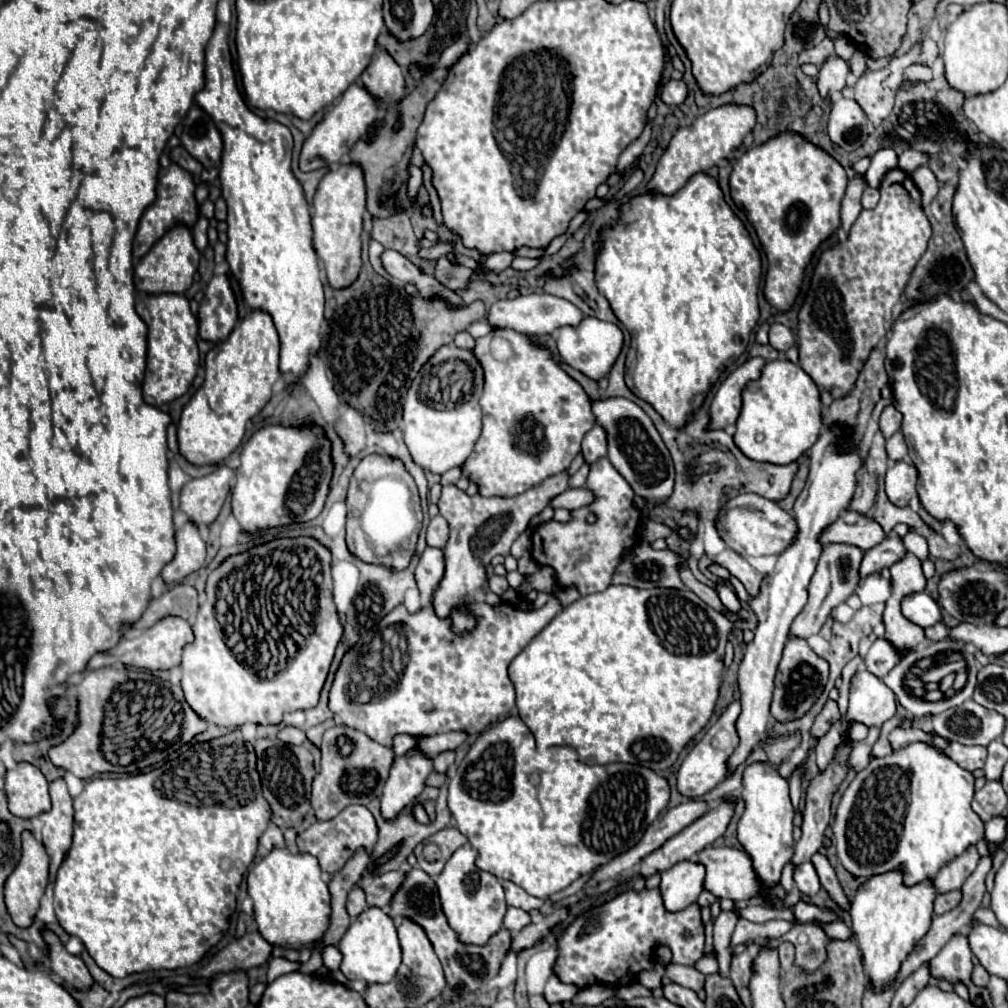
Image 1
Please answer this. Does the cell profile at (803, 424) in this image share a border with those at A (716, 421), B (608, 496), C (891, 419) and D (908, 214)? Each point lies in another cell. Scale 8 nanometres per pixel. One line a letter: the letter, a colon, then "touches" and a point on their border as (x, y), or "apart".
A: touches (744, 387)
B: apart
C: apart
D: touches (809, 375)

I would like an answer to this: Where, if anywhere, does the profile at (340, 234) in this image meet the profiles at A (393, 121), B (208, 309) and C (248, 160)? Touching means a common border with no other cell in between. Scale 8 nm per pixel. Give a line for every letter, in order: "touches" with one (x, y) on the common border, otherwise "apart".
A: touches (364, 181)
B: apart
C: touches (313, 234)

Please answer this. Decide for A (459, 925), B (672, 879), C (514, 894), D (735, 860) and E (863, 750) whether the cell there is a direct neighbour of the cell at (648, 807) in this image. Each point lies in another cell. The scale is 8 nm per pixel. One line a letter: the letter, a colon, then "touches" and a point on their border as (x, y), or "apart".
A: touches (480, 868)
B: apart
C: touches (524, 889)
D: apart
E: apart

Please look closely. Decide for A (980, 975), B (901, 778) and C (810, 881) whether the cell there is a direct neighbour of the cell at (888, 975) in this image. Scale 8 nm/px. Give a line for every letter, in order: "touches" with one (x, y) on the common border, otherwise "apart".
A: apart
B: touches (902, 877)
C: apart

